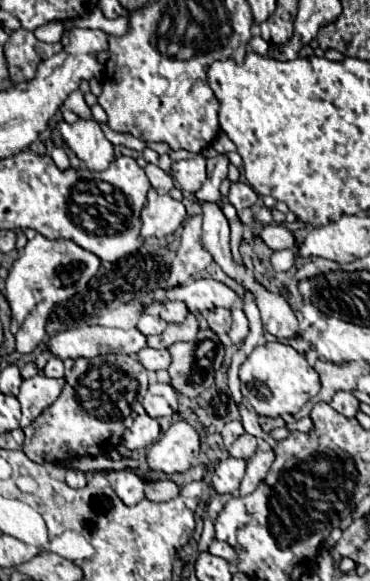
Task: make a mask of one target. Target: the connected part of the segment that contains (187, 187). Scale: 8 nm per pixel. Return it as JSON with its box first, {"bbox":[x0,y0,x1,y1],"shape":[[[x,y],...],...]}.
{"bbox":[171,155,207,193],"shape":[[[197,155],[197,157],[191,157],[191,159],[175,161],[171,165],[171,177],[175,179],[175,183],[179,183],[181,191],[195,193],[203,185],[203,181],[207,179],[205,157]]]}

